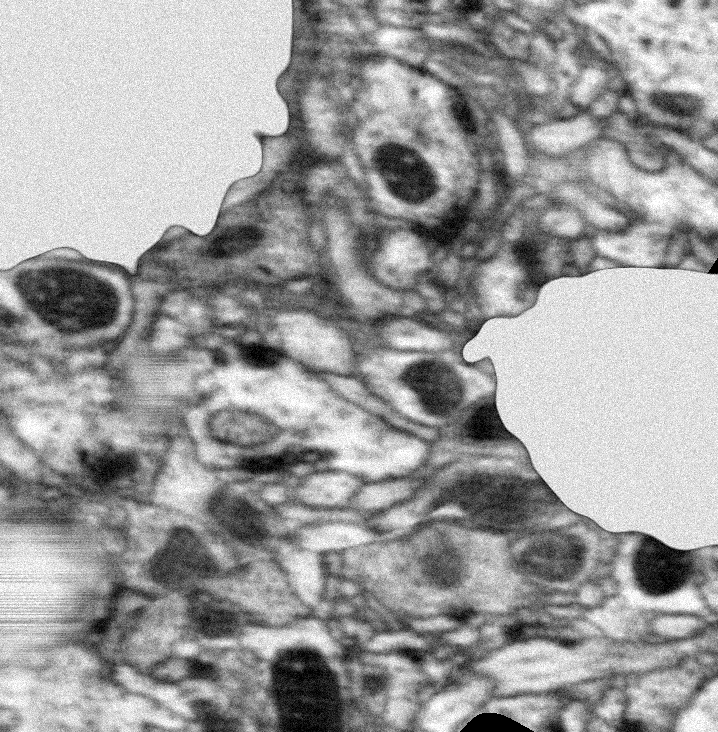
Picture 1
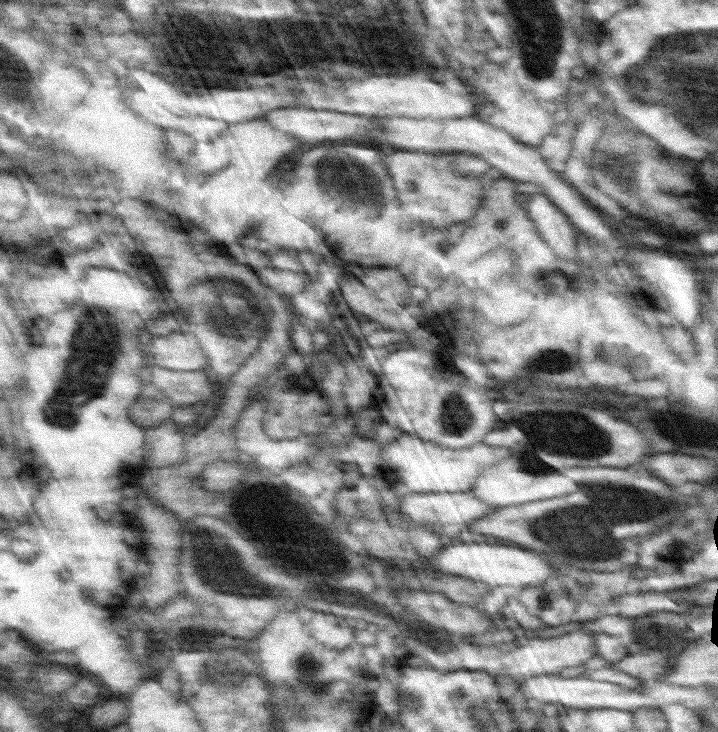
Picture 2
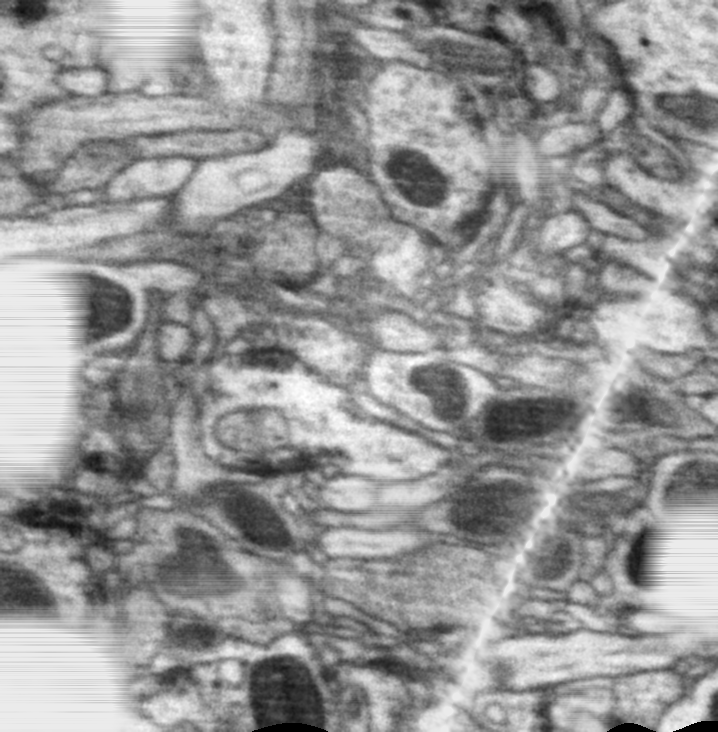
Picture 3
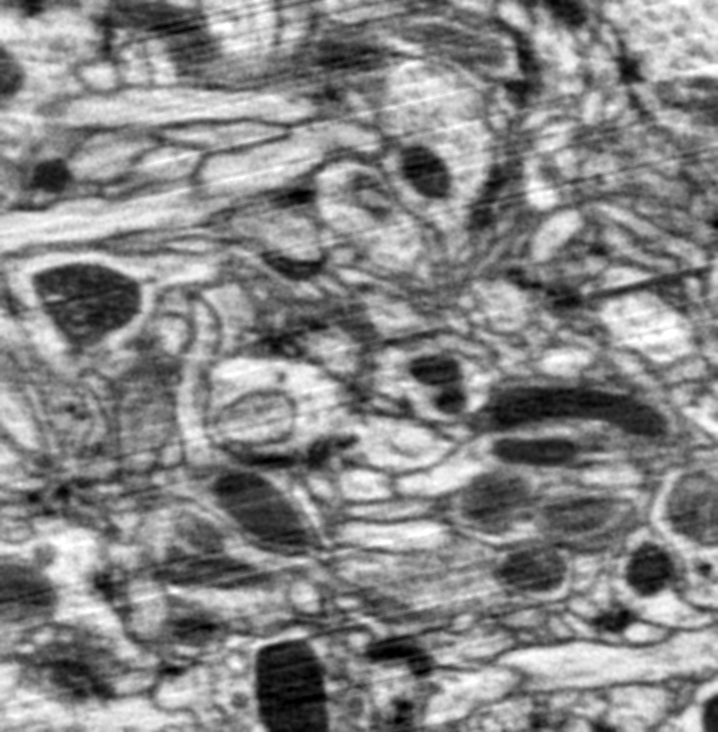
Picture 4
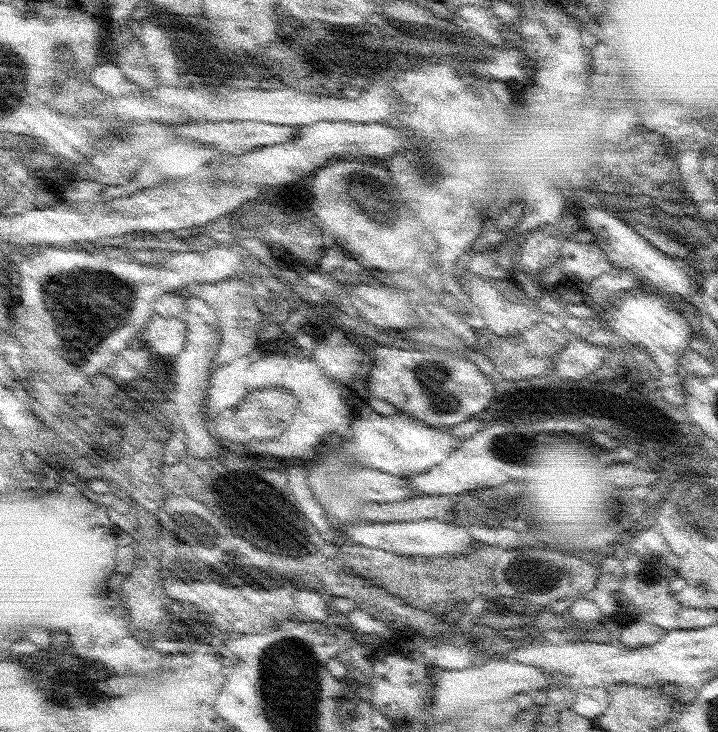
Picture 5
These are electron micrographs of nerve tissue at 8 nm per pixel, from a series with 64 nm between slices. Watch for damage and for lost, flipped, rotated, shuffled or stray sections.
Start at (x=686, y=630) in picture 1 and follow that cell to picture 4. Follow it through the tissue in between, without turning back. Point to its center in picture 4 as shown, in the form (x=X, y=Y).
(x=636, y=633)

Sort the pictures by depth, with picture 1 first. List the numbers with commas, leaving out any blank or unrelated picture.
1, 3, 4, 5, 2

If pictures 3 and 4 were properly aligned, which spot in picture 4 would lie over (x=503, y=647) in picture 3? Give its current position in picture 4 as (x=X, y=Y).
(x=501, y=657)

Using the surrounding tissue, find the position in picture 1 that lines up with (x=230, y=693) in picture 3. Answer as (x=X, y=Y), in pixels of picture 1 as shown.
(x=248, y=678)

